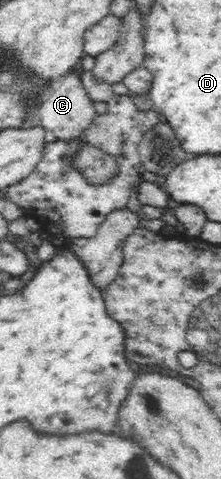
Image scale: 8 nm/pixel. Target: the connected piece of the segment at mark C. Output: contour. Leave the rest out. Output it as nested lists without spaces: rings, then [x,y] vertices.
[[[69,73],[57,79],[43,93],[41,106],[38,107],[39,114],[41,114],[39,118],[41,126],[49,133],[52,140],[57,141],[59,144],[66,145],[69,141],[80,139],[84,129],[87,129],[98,115],[95,107],[93,107],[93,102],[89,98],[81,78]]]

